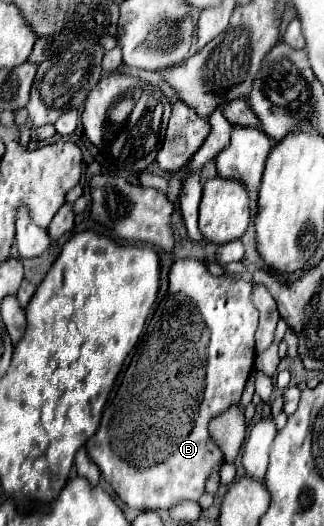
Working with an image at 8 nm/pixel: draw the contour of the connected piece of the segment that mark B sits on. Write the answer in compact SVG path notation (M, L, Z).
M177 260L171 264L171 270L169 270L169 290L165 294L165 298L161 300L161 304L157 306L141 342L135 346L135 352L133 352L133 358L131 358L131 364L127 366L125 374L123 374L123 380L115 392L117 398L111 398L111 402L107 404L105 412L103 412L103 418L101 418L101 426L99 430L87 440L85 444L85 450L89 454L89 458L101 468L101 474L103 478L111 484L111 488L117 492L117 496L129 506L129 508L143 508L143 510L157 510L157 508L165 508L169 510L177 500L199 500L201 494L205 492L205 480L209 476L209 472L213 470L213 466L223 458L223 452L219 450L219 446L211 440L209 432L207 432L207 424L213 416L225 412L229 406L237 404L241 400L241 394L243 394L243 388L249 380L249 374L253 370L253 364L255 364L256 352L255 352L255 333L258 327L259 312L255 306L253 306L252 298L252 282L247 280L239 280L235 276L213 276L205 262L199 262L199 260Z

